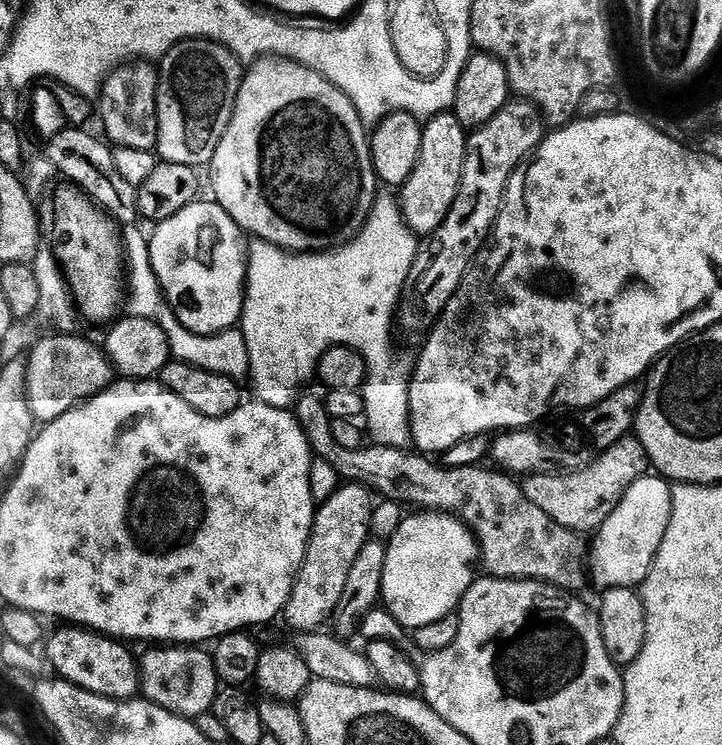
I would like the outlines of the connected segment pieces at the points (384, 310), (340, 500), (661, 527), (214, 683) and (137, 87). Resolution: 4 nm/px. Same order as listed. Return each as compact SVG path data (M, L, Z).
M384 198L377 199L376 204L372 208L372 212L368 215L368 221L363 224L363 226L359 229L360 232L356 236L356 241L353 244L348 244L345 248L339 248L339 246L333 246L323 252L289 252L287 248L279 248L278 246L274 246L270 242L266 242L265 240L256 240L255 243L249 247L248 250L248 278L246 281L246 291L244 293L244 314L242 317L242 331L245 336L246 340L246 347L249 350L249 372L248 375L250 377L250 383L252 382L252 392L257 401L261 404L269 404L270 406L274 406L275 408L288 408L289 405L293 403L297 399L298 393L301 391L299 390L300 387L303 386L304 383L307 382L308 379L315 377L318 372L318 365L320 363L321 358L326 354L326 350L330 350L331 348L353 348L356 353L364 360L365 364L368 365L369 370L369 377L362 389L362 395L364 398L364 415L362 417L363 423L368 423L366 425L366 432L370 438L372 444L381 444L382 446L386 446L387 448L401 448L407 449L409 445L412 444L412 425L410 423L410 417L408 414L408 384L406 383L406 372L404 376L404 368L400 364L396 364L396 356L392 353L392 324L394 328L394 321L397 319L398 316L398 305L402 299L402 293L404 290L404 284L408 281L408 275L410 274L410 270L412 269L412 263L415 262L417 255L418 255L418 247L416 248L416 240L418 240L417 233L413 232L411 228L409 228L407 222L404 221L404 213L400 210L400 205L397 203L395 199L392 200L384 200Z
M348 482L317 507L308 549L296 581L292 583L288 605L282 613L283 619L288 619L289 626L293 628L293 633L303 634L323 629L324 623L327 620L329 623L330 617L339 608L350 566L354 566L354 558L358 558L362 546L370 538L374 499L368 491L361 483Z
M659 474L640 476L626 490L618 506L604 519L596 536L596 568L609 588L643 585L672 513L672 488Z
M152 646L148 653L139 657L140 666L140 692L143 699L152 704L162 706L162 710L170 710L176 716L195 722L200 715L212 711L212 703L222 685L216 677L214 662L207 651L203 652L200 646Z
M143 58L135 62L121 63L119 68L112 69L104 78L102 91L99 93L100 108L98 104L98 116L104 123L103 135L116 148L129 148L130 150L142 150L143 152L152 152L156 147L158 138L158 118L156 117L156 95L160 89L160 74L155 63L149 62Z

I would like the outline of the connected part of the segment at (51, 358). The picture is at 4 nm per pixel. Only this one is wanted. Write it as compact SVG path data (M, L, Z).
M44 336L32 348L32 353L26 357L26 396L29 409L40 422L57 420L81 402L97 396L105 388L111 388L114 383L114 367L108 359L105 349L92 340L83 340L80 336Z

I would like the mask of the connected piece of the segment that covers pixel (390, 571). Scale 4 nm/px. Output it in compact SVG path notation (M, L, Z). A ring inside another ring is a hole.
M416 510L413 516L405 515L396 532L387 541L384 577L382 578L382 604L404 628L415 630L430 622L453 615L460 607L460 599L472 585L472 567L478 564L478 545L475 536L463 520L439 510Z

